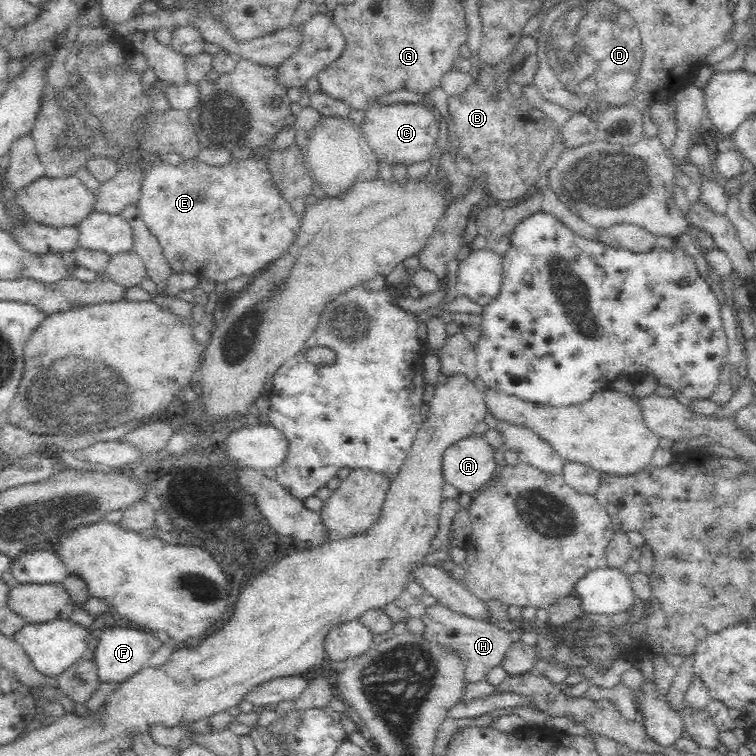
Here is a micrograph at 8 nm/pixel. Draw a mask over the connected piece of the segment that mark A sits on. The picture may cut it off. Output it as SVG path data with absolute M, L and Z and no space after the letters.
M476 434L451 444L443 454L442 471L447 484L473 494L493 478L497 463L493 446Z

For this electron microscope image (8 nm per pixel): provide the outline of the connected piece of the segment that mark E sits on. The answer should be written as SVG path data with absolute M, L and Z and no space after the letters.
M264 156L234 157L228 164L215 167L204 164L198 158L185 159L179 165L164 160L148 162L137 205L146 226L159 240L172 273L188 272L195 277L214 280L222 287L227 280L239 276L253 277L290 248L300 232L301 220L272 185L265 161Z

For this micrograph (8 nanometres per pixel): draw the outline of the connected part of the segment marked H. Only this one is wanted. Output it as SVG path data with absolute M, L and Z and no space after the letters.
M430 601L427 602L426 612L420 619L425 626L423 635L428 640L435 640L442 646L455 648L459 652L465 666L466 683L484 680L492 668L501 664L506 651L514 641L509 632L496 627L494 621L472 619Z

